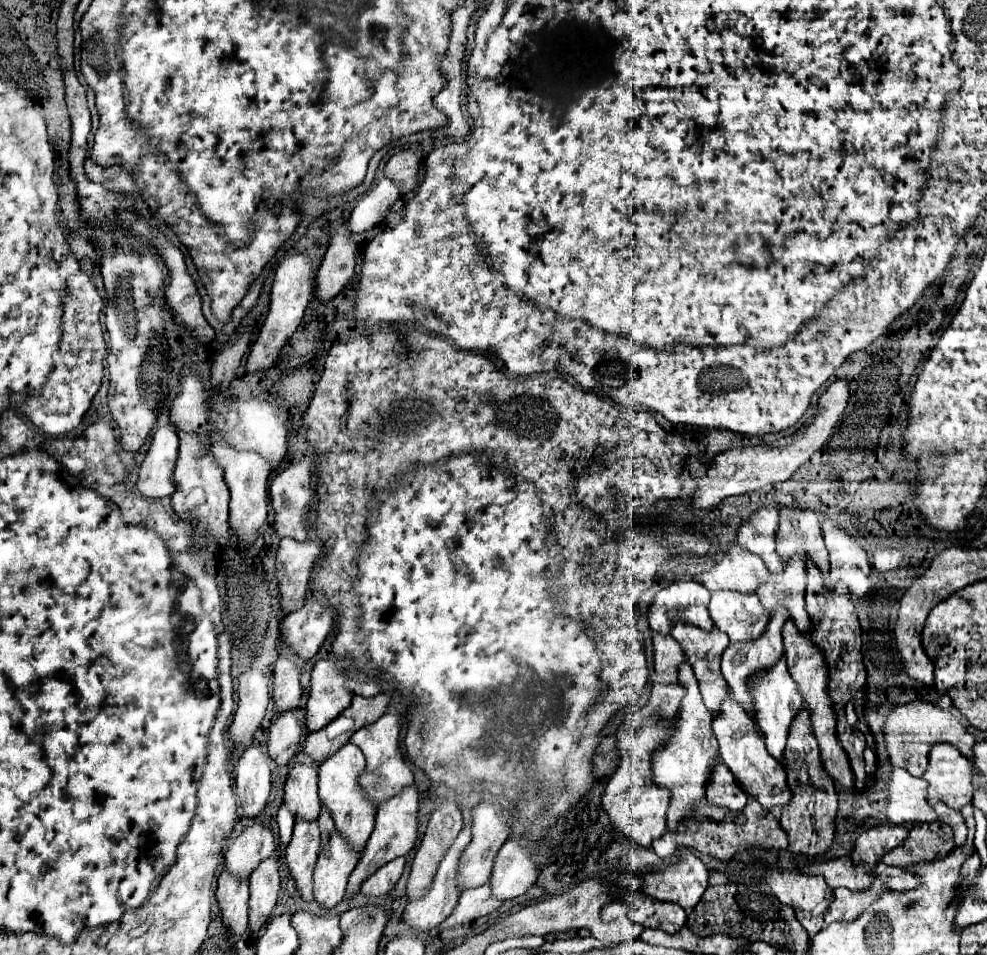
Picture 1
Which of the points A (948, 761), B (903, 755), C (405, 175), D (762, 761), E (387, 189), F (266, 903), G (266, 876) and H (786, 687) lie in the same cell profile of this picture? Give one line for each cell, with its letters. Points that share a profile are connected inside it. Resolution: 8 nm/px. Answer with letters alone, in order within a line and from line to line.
A
B
C
D
E
F G
H

